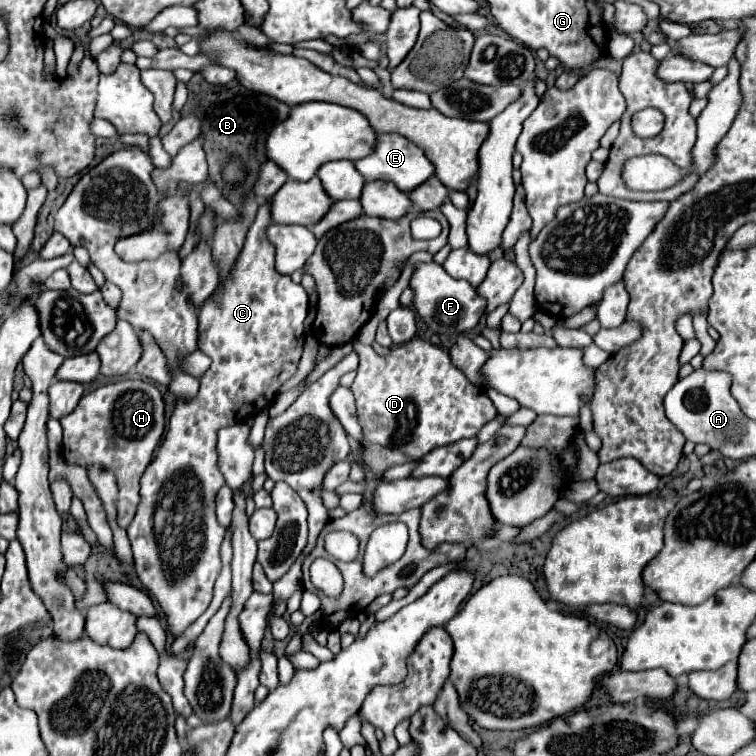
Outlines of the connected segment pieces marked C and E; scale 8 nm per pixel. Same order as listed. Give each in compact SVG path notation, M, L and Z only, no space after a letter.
M261 204L257 218L247 232L245 246L235 258L229 276L215 290L217 294L213 292L199 308L197 348L207 354L213 364L199 378L201 386L193 398L175 400L165 440L141 476L141 502L127 528L137 576L149 596L159 604L161 612L165 614L167 628L175 638L179 638L207 610L213 598L213 584L221 572L219 546L223 542L225 528L215 518L215 496L219 488L225 486L225 478L217 464L217 432L225 426L247 422L257 412L269 408L279 388L297 372L303 350L307 292L301 284L293 284L289 276L281 276L275 270L275 252L265 238L265 228L269 224L269 206Z
M379 134L373 146L373 152L361 160L355 160L353 164L365 180L393 182L401 192L411 192L413 188L423 184L429 176L433 176L433 166L423 154L423 150L417 148L411 140L407 140L401 134Z

